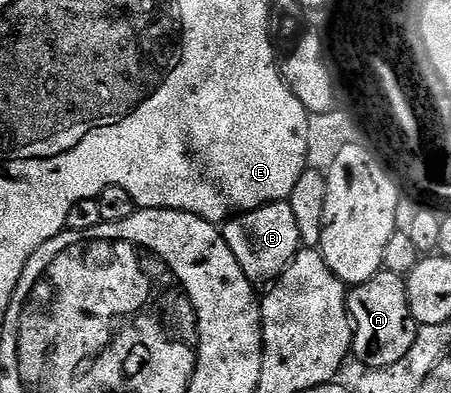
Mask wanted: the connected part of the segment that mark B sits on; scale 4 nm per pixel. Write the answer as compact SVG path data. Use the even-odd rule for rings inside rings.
M289 201L273 202L233 215L221 227L221 232L228 248L232 248L232 256L236 256L236 264L240 264L244 276L248 276L251 286L255 288L266 288L273 284L302 246L300 228L296 228L296 215Z

